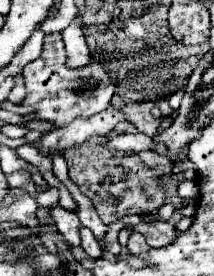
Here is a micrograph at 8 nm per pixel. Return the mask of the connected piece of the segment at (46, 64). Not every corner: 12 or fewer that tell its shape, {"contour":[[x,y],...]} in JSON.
{"contour":[[62,33],[24,67],[24,105],[58,127],[110,105],[102,65],[66,67]]}

